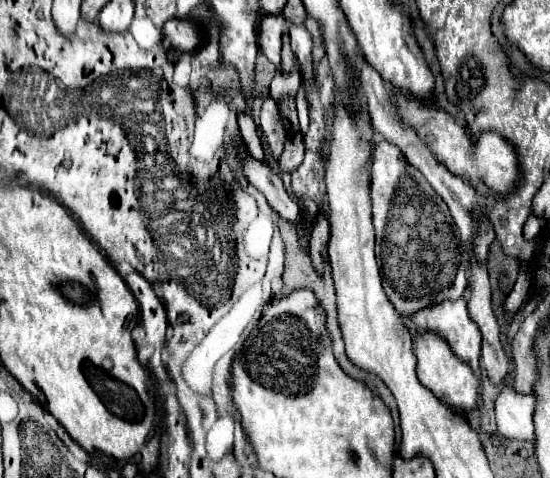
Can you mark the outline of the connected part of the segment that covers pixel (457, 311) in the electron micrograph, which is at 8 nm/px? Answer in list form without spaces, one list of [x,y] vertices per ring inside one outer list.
[[[459,298],[459,300],[453,300],[453,302],[451,300],[443,300],[439,304],[431,304],[425,310],[419,310],[417,314],[413,314],[411,320],[413,320],[415,334],[417,332],[425,332],[425,330],[433,330],[433,332],[441,334],[449,342],[449,346],[453,348],[453,352],[463,362],[467,362],[475,374],[480,373],[479,358],[481,354],[482,334],[479,332],[477,324],[469,316],[467,300],[465,298]]]

